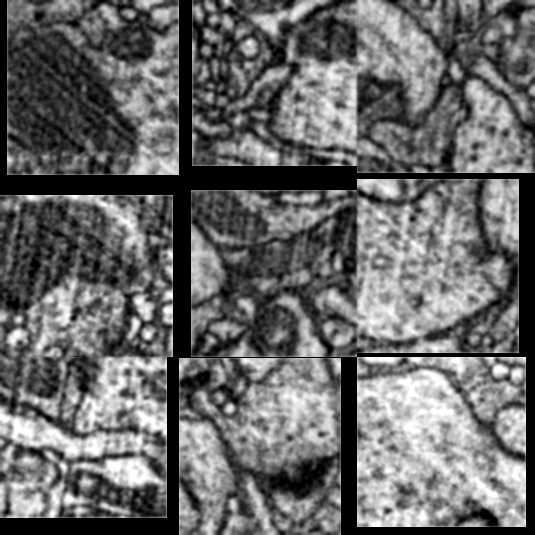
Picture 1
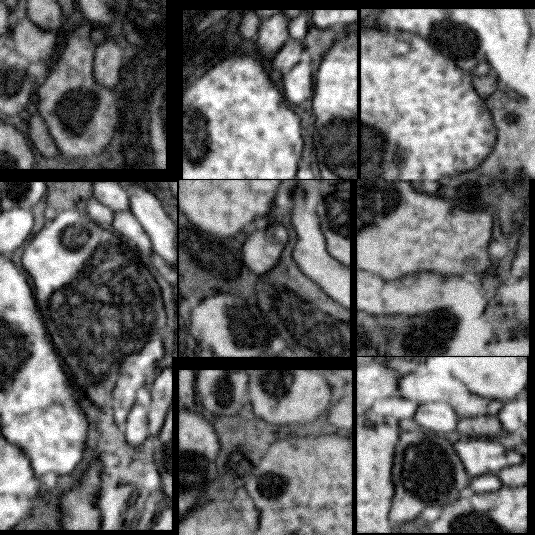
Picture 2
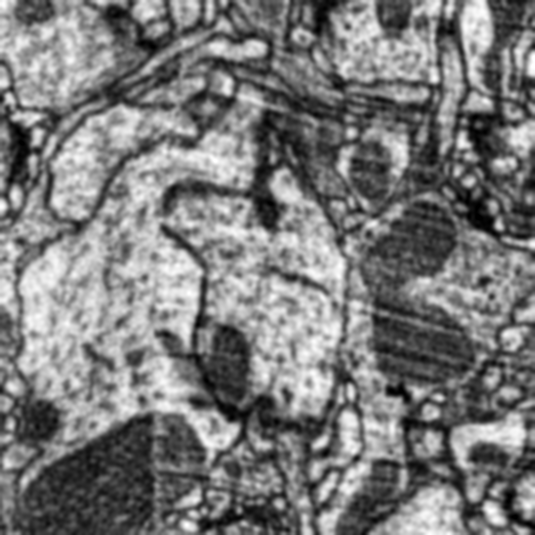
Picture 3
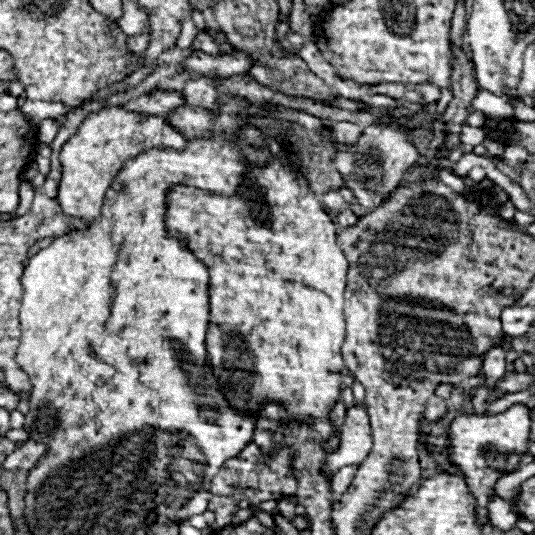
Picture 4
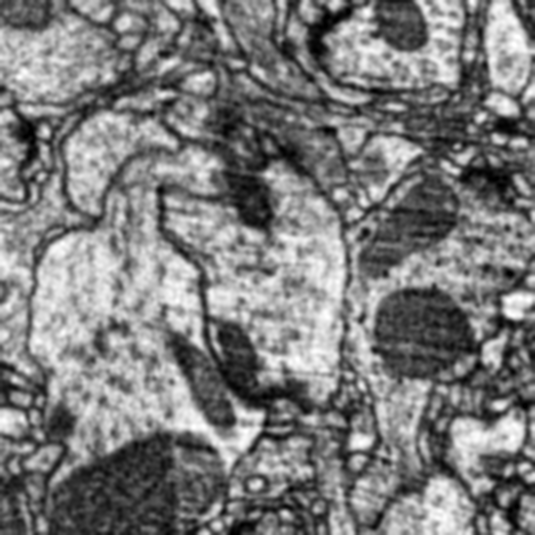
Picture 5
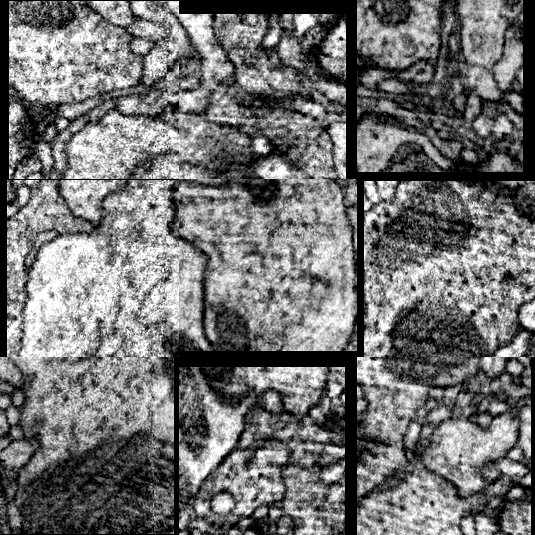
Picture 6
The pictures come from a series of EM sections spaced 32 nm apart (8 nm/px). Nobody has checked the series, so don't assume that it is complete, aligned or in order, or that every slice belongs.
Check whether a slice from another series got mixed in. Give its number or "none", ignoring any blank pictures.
2

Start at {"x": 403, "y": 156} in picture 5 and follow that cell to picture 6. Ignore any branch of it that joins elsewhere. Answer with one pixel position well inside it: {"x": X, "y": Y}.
{"x": 376, "y": 139}

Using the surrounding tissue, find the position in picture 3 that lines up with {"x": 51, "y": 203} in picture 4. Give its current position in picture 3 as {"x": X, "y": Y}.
{"x": 41, "y": 209}

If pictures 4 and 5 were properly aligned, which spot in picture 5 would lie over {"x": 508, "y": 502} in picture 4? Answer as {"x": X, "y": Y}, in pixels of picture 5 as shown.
{"x": 506, "y": 512}

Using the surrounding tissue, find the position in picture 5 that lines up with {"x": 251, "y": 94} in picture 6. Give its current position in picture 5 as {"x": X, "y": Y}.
{"x": 258, "y": 81}

